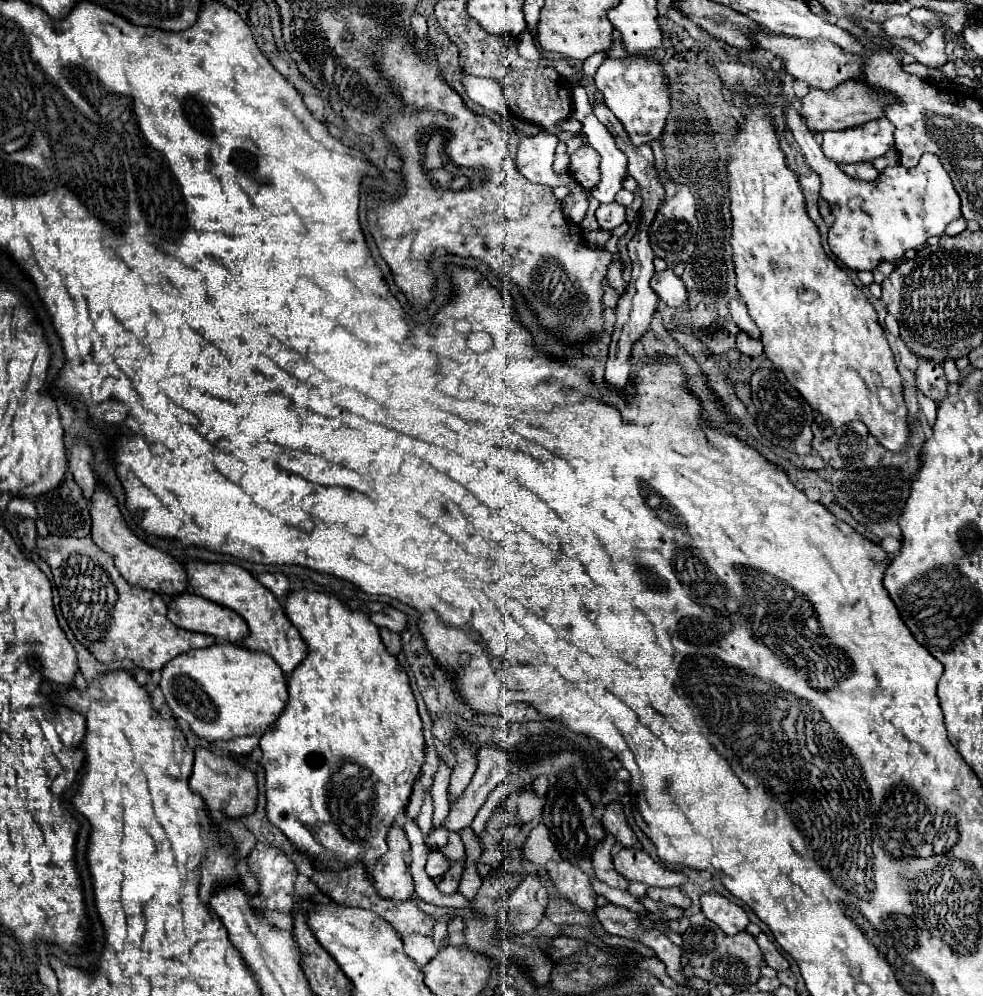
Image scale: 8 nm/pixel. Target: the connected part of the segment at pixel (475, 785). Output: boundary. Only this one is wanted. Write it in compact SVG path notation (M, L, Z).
M482 747L478 753L478 769L466 791L450 805L450 813L442 823L444 829L448 833L460 833L462 829L470 827L490 791L506 779L508 769L510 763L498 747Z

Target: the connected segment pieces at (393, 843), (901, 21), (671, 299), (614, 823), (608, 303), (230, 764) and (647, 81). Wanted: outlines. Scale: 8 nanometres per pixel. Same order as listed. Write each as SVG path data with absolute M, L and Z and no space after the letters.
M392 825L388 833L388 853L382 855L372 871L376 893L392 901L410 901L414 891L414 879L410 873L410 843L406 833Z
M906 15L906 17L892 17L892 19L888 19L888 21L882 25L882 29L884 29L884 35L886 35L888 39L892 39L892 37L912 39L914 43L924 41L924 39L928 37L928 33L930 33L928 27L914 23L908 15Z
M672 269L654 273L652 277L652 289L656 295L668 305L668 307L682 307L688 301L688 291L678 275L672 273Z
M610 803L606 807L606 813L602 817L602 825L618 843L622 843L622 847L634 847L636 845L638 839L632 833L632 829L628 827L628 821L624 817L620 803Z
M607 279L603 281L603 304L605 307L612 308L614 311L616 310L616 305L619 296L616 294L615 290L611 287Z
M196 747L194 749L194 769L190 775L190 789L198 793L206 807L212 813L224 813L228 817L242 817L254 811L256 807L256 777L250 769L244 769L228 755L216 755L210 749Z
M648 57L636 59L606 59L596 75L594 75L598 91L604 95L606 107L616 115L616 119L624 125L630 141L640 147L658 139L664 131L666 117L670 113L670 99L664 83L662 67Z

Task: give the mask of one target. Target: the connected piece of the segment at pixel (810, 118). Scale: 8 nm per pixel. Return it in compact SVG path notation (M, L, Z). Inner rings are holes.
M848 79L848 83L840 83L840 87L834 87L830 91L812 89L810 87L808 95L804 95L800 99L800 103L802 103L800 115L802 115L804 123L808 125L808 129L812 133L822 133L822 131L830 131L830 129L848 129L848 127L862 125L866 121L884 117L884 111L882 109L890 101L892 101L890 95L880 93L880 91L874 91L874 89L870 89L862 81Z

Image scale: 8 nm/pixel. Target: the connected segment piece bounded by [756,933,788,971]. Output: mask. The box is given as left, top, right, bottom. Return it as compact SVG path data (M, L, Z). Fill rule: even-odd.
M760 933L760 935L756 937L756 941L758 941L758 945L760 945L762 953L764 953L766 963L768 963L772 969L776 969L776 971L788 969L788 961L780 955L780 951L774 947L774 943L772 943L764 933Z

